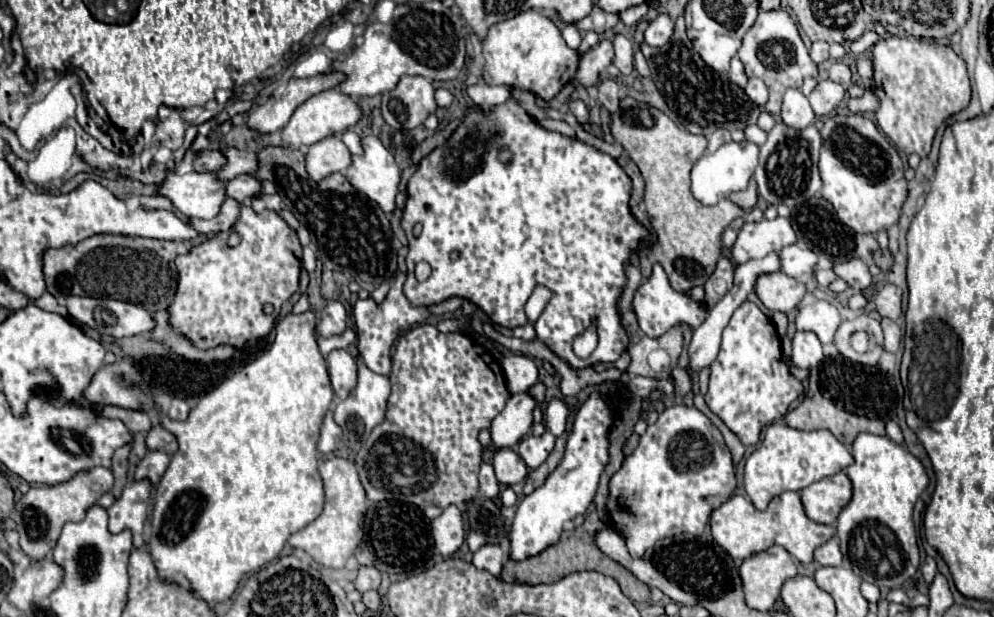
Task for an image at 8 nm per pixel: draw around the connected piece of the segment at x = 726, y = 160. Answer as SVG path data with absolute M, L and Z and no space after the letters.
M729 142L723 144L717 152L705 154L699 158L699 162L691 170L691 182L693 182L693 196L707 206L717 204L721 198L727 198L731 192L741 192L747 188L755 166L759 164L759 148L753 142Z

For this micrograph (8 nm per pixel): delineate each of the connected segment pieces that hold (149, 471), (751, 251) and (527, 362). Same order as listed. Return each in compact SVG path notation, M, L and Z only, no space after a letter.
M149 450L145 454L145 458L137 464L135 480L149 478L153 484L157 484L161 474L167 470L167 466L169 466L169 454L167 452L163 452L163 450Z
M777 216L775 220L763 218L759 222L751 222L739 230L737 242L731 248L733 262L743 264L751 258L763 258L789 244L795 244L795 240L795 230L787 218Z
M507 354L501 358L501 366L511 394L527 392L537 382L537 366L525 354Z

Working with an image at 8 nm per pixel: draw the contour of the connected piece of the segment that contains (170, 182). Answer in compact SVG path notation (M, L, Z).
M167 170L165 178L157 184L157 194L169 198L183 216L209 220L225 200L225 184L217 180L215 172L189 172L179 176Z

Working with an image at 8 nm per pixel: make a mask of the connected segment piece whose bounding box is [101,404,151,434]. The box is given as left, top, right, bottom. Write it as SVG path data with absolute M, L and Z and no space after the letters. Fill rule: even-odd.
M103 404L101 406L101 414L107 416L107 418L121 420L133 434L135 432L143 432L145 434L151 428L151 420L149 420L149 414L145 410L123 410L119 406Z

